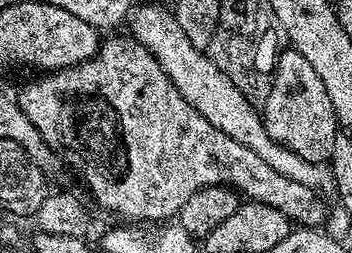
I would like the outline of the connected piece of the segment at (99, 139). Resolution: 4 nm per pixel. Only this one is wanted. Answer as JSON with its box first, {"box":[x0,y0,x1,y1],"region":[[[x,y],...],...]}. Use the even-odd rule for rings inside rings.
{"box":[16,37,328,229],"region":[[[133,37],[125,38],[110,39],[107,43],[105,40],[99,46],[98,52],[90,59],[85,59],[84,62],[78,63],[74,67],[63,67],[60,71],[43,74],[38,77],[42,79],[32,80],[22,92],[16,95],[19,106],[27,115],[29,121],[32,121],[36,131],[40,133],[40,137],[47,142],[54,155],[60,157],[63,164],[66,162],[86,182],[86,187],[90,190],[91,197],[100,206],[107,207],[114,215],[119,215],[122,218],[119,220],[129,221],[134,225],[142,225],[138,223],[144,222],[145,219],[166,219],[162,221],[170,221],[177,216],[179,209],[184,205],[184,201],[188,201],[188,197],[192,197],[192,193],[196,193],[205,187],[223,186],[230,187],[238,192],[239,196],[249,200],[249,202],[272,205],[276,209],[280,209],[280,213],[284,213],[289,217],[291,224],[301,225],[306,229],[318,229],[327,222],[328,210],[326,211],[325,205],[318,200],[321,198],[317,194],[301,187],[296,181],[276,173],[260,157],[256,157],[256,153],[252,153],[252,149],[244,149],[244,145],[240,145],[240,141],[232,141],[232,137],[220,133],[220,129],[216,129],[208,120],[200,117],[200,113],[196,113],[196,109],[192,109],[192,105],[188,105],[188,101],[184,101],[184,97],[180,97],[180,93],[170,84],[170,78],[164,73],[164,69],[156,61],[156,57],[152,57],[152,53],[148,53],[148,49],[144,49],[144,45],[140,45]]]}

